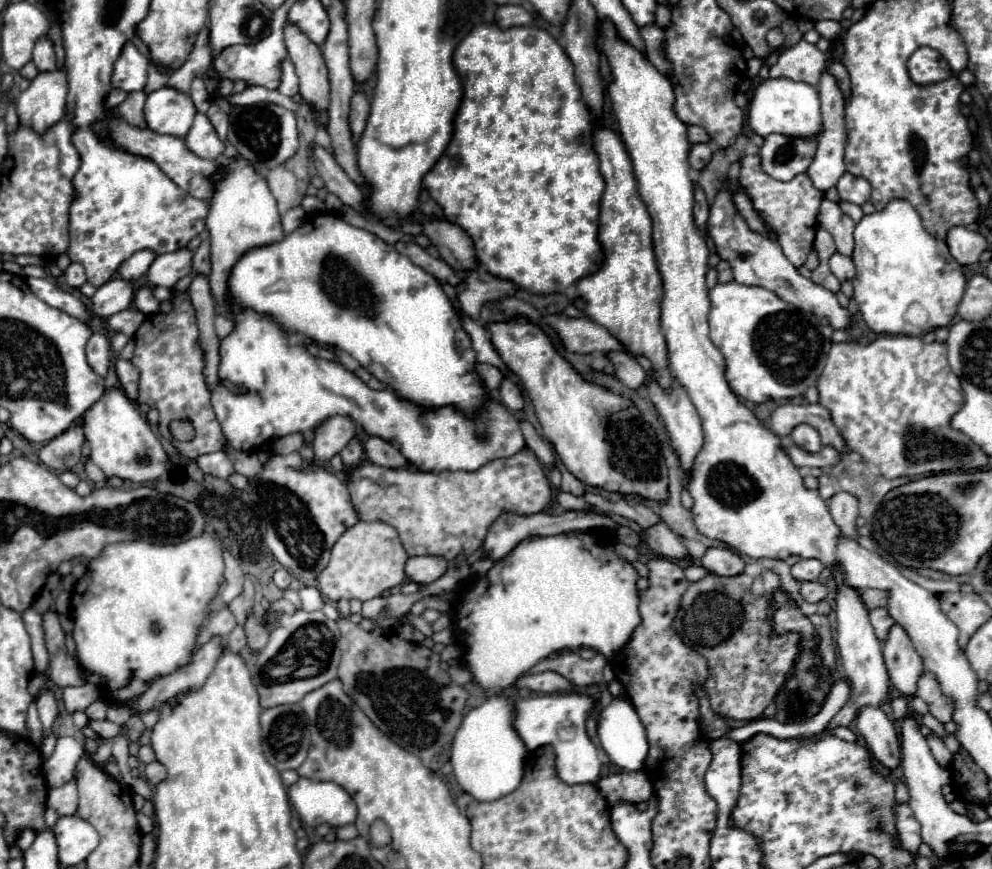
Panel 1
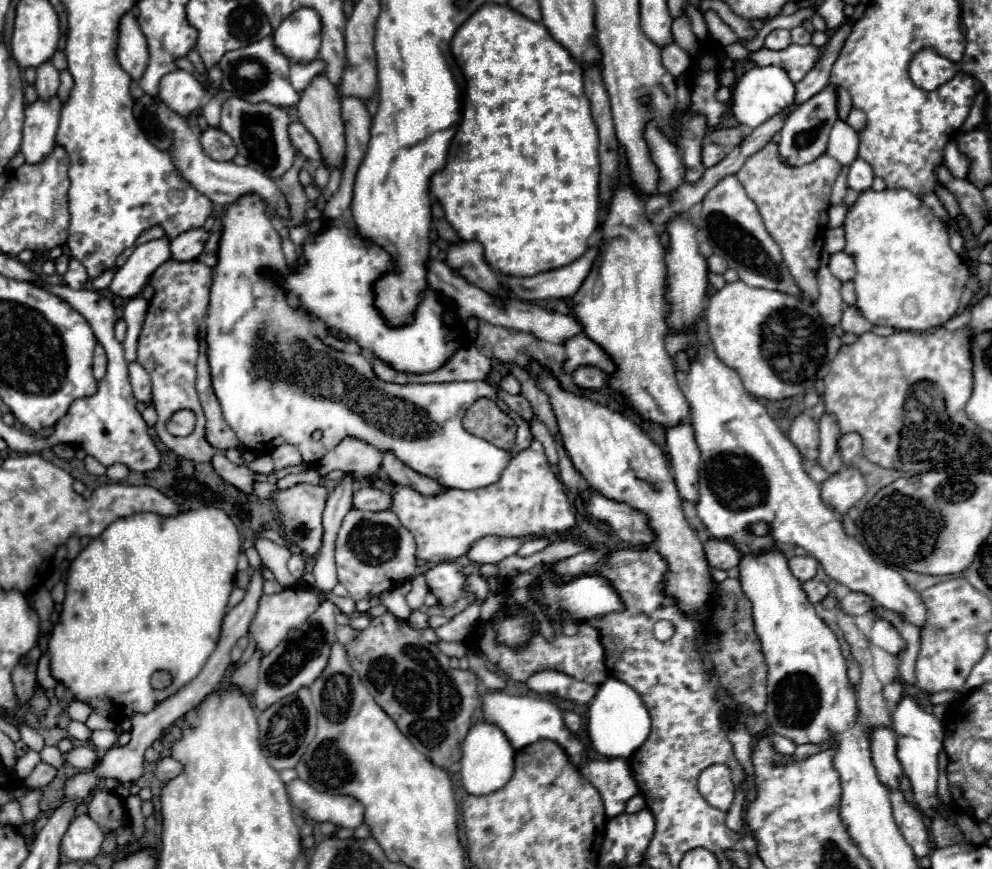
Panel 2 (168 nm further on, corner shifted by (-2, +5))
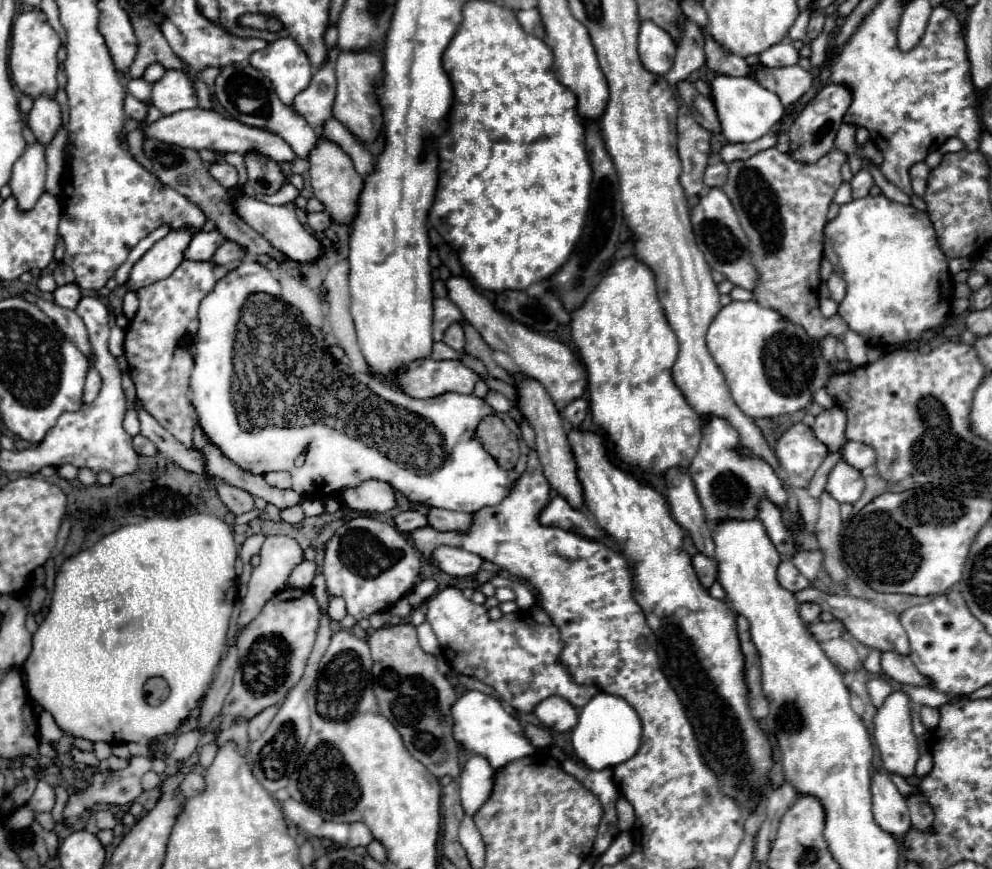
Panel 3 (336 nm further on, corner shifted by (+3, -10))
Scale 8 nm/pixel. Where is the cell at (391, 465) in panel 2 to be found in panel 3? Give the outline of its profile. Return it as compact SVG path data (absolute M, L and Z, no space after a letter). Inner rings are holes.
M427 507L427 523L441 531L461 531L471 525L471 515L461 511L449 511L439 507Z

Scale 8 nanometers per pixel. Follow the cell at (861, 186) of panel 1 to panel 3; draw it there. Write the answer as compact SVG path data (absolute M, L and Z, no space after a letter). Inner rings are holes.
M861 169L853 179L851 179L851 189L853 189L853 199L861 199L869 195L869 189L873 187L873 177L869 171Z

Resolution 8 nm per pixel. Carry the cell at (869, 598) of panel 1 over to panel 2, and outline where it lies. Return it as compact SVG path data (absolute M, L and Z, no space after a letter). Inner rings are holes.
M850 592L848 596L844 596L840 600L840 610L848 616L860 616L860 614L868 614L874 606L874 600L870 600L870 596L860 594L860 592Z

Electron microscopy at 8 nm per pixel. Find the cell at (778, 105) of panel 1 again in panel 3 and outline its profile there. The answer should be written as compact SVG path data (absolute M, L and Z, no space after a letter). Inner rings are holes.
M719 75L711 81L711 99L715 103L723 135L729 143L749 143L757 141L759 137L767 135L777 119L785 115L785 107L777 99L777 95L765 87L753 77L727 77Z

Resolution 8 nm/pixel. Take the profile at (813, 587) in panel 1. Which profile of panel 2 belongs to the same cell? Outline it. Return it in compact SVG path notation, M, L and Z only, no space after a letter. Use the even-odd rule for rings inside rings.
M808 580L808 582L804 582L802 584L802 588L804 588L804 592L806 592L806 596L808 596L808 600L812 602L812 604L818 604L818 602L822 602L824 598L826 598L826 594L830 592L830 588L824 584L824 582L820 582L820 580Z

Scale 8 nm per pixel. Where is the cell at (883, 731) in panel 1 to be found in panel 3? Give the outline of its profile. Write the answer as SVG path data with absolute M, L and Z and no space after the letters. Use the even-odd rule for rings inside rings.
M873 771L871 775L871 793L873 793L873 815L875 821L891 835L899 837L909 831L909 811L905 797L897 791L891 775Z

